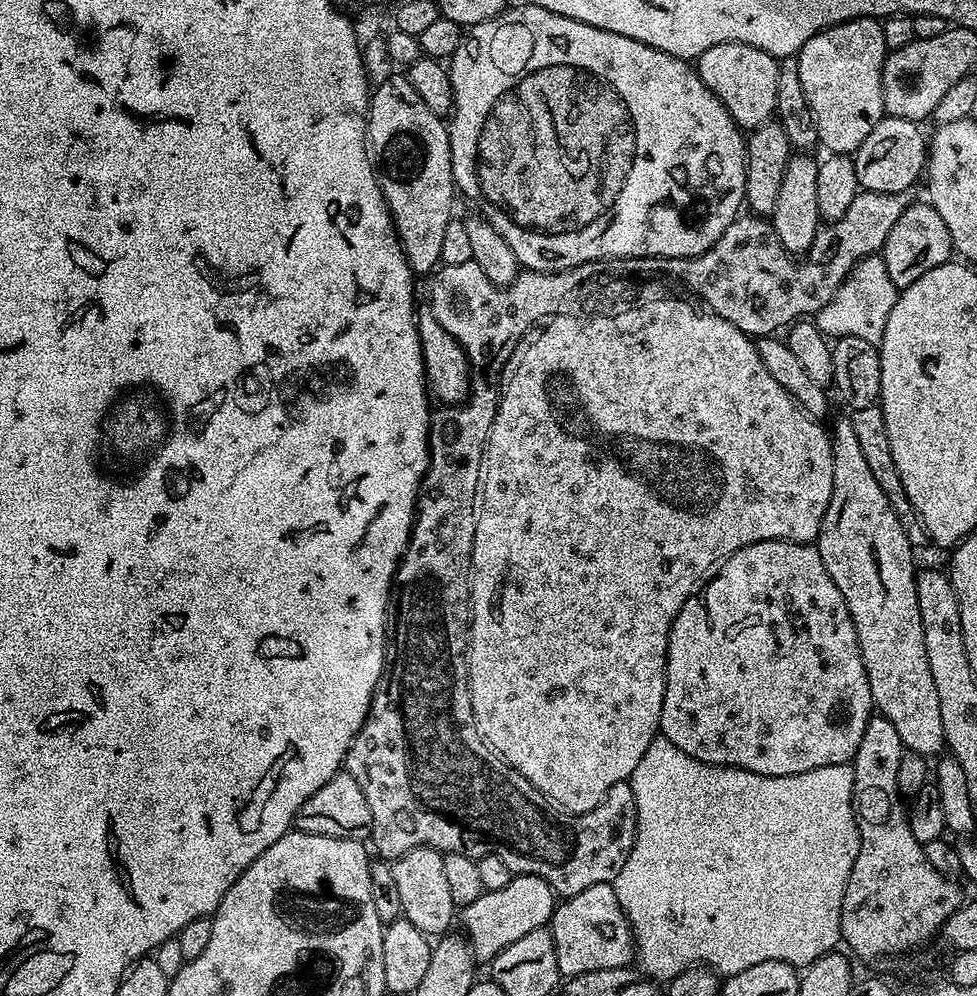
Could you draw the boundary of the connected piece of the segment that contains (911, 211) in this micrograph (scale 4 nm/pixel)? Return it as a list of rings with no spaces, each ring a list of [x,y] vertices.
[[[909,202],[906,210],[902,210],[902,218],[894,222],[894,230],[886,234],[886,242],[882,249],[886,262],[886,270],[890,273],[890,282],[898,290],[909,288],[922,274],[934,270],[934,266],[942,266],[953,259],[954,249],[950,230],[946,230],[946,222],[942,222],[938,210],[927,202]]]

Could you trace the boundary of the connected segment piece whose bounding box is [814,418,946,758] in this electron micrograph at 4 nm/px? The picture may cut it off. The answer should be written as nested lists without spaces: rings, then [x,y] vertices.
[[[844,418],[830,428],[830,439],[834,490],[830,494],[830,506],[826,506],[814,546],[850,611],[875,709],[879,715],[887,717],[898,731],[899,740],[907,751],[932,758],[945,749],[946,738],[942,729],[941,702],[930,671],[929,655],[926,654],[924,620],[918,607],[914,566],[916,552],[906,538],[906,530],[902,530],[902,522],[898,522],[898,514],[894,514],[894,506],[890,506],[890,498],[882,494],[874,473],[870,471],[851,419]]]

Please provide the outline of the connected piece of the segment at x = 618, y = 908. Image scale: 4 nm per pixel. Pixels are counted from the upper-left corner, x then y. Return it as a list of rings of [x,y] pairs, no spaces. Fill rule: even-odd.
[[[612,884],[590,886],[590,890],[582,890],[582,894],[561,899],[552,911],[550,931],[554,938],[554,954],[558,954],[561,977],[571,978],[590,970],[627,968],[633,963],[632,928]]]

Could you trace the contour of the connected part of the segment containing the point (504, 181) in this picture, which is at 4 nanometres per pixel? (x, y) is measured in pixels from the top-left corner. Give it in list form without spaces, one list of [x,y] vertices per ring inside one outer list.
[[[531,2],[511,8],[492,20],[471,25],[461,35],[458,50],[450,57],[448,76],[452,80],[452,110],[447,125],[452,179],[456,181],[459,195],[464,195],[480,211],[477,213],[506,238],[506,246],[514,250],[514,258],[518,258],[521,269],[530,272],[561,272],[583,264],[599,265],[600,260],[623,262],[643,256],[690,258],[710,250],[710,246],[726,234],[726,226],[730,226],[745,207],[748,150],[745,133],[736,125],[724,103],[705,86],[695,67],[687,60],[646,46],[646,42],[626,38],[626,34],[614,34],[554,14]]]

